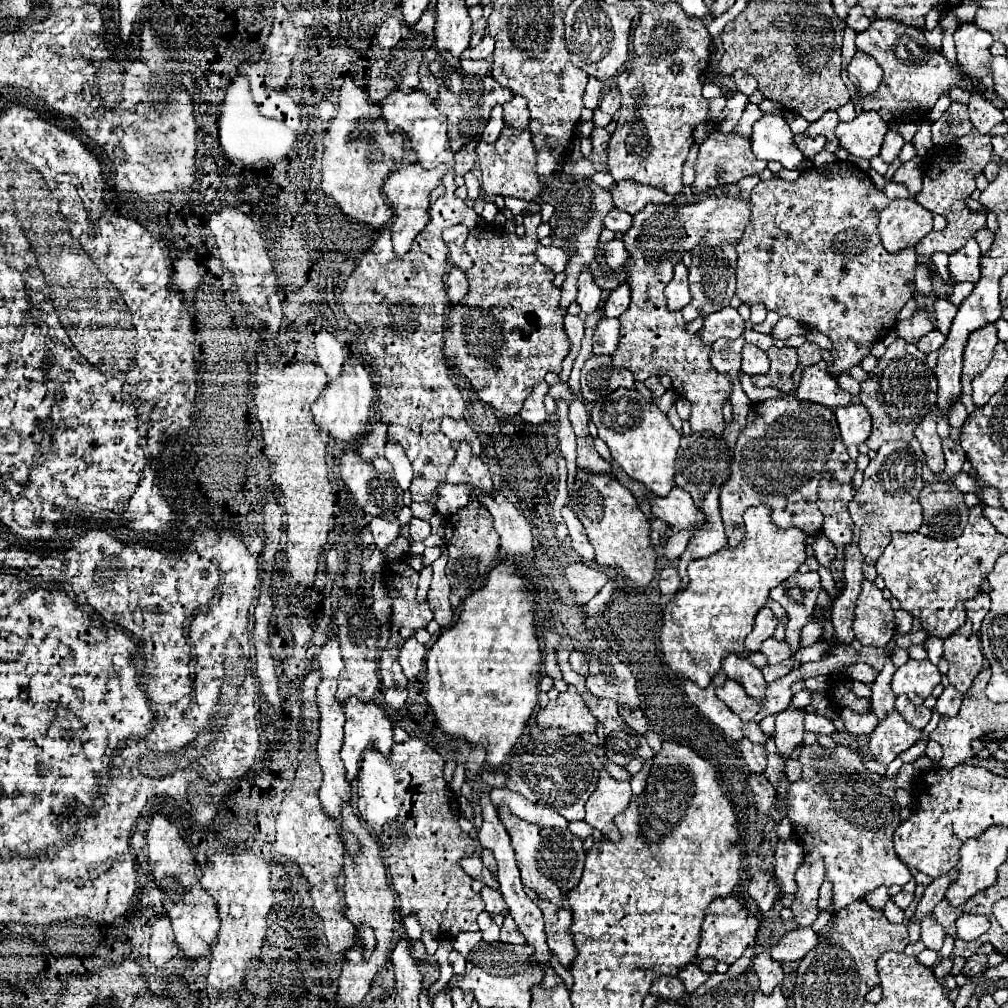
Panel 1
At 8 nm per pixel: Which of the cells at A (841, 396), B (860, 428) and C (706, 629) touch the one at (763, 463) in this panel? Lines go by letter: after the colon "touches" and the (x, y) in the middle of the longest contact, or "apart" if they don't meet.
A: touches (813, 402)
B: touches (839, 429)
C: touches (771, 520)

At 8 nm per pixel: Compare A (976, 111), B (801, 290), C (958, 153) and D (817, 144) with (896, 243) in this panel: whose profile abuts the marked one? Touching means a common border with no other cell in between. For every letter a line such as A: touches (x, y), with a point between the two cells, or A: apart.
A: apart
B: touches (880, 236)
C: touches (924, 207)
D: apart

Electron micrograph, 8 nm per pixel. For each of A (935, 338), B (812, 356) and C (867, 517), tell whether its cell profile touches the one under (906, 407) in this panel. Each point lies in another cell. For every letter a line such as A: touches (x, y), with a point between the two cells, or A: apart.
A: touches (920, 350)
B: apart
C: touches (893, 440)

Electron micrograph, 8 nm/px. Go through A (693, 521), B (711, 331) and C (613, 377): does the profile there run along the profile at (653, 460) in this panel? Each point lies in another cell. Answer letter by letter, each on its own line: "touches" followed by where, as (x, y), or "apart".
A: touches (660, 495)
B: apart
C: touches (612, 392)

